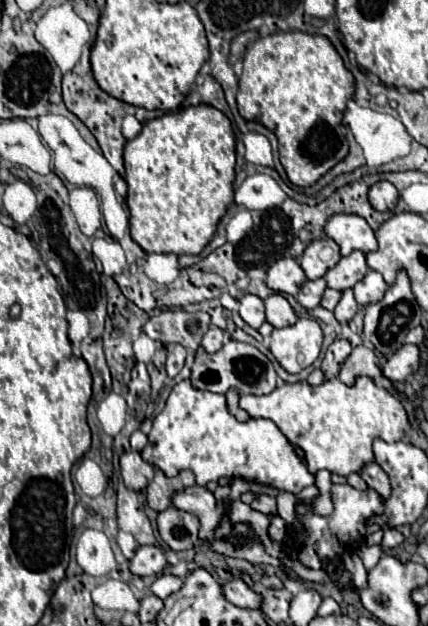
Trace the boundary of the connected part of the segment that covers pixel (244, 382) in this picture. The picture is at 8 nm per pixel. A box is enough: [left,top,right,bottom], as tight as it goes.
[191,341,277,395]

